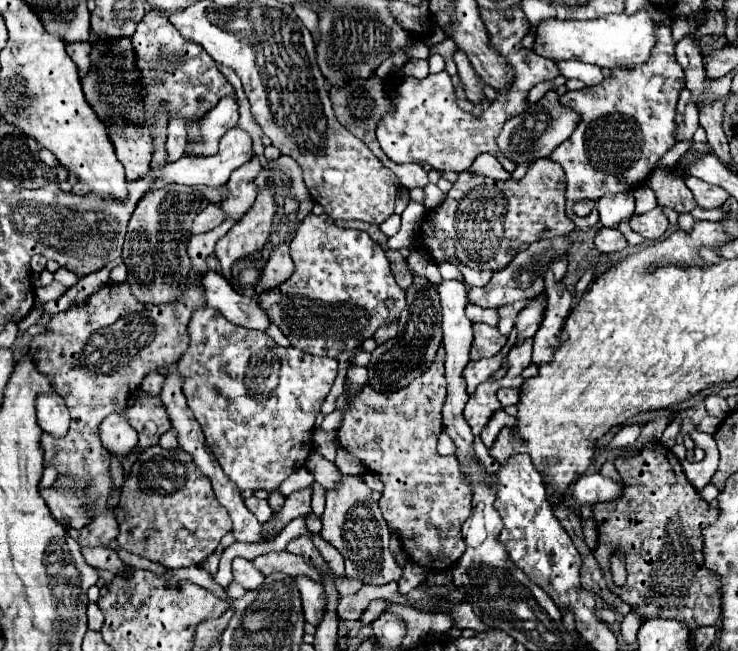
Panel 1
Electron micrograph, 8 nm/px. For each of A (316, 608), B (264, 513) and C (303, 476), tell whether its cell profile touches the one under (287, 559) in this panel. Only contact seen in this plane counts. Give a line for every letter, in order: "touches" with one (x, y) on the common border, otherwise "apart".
A: touches (309, 577)
B: apart
C: apart

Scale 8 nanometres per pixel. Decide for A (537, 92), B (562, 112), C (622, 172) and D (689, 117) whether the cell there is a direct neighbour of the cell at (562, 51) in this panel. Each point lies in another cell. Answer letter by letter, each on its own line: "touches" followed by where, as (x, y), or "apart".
A: apart
B: apart
C: touches (649, 56)
D: apart

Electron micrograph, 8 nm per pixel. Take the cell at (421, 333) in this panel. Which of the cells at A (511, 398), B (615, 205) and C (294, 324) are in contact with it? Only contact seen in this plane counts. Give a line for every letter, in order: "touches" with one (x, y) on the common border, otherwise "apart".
A: apart
B: apart
C: touches (404, 306)

